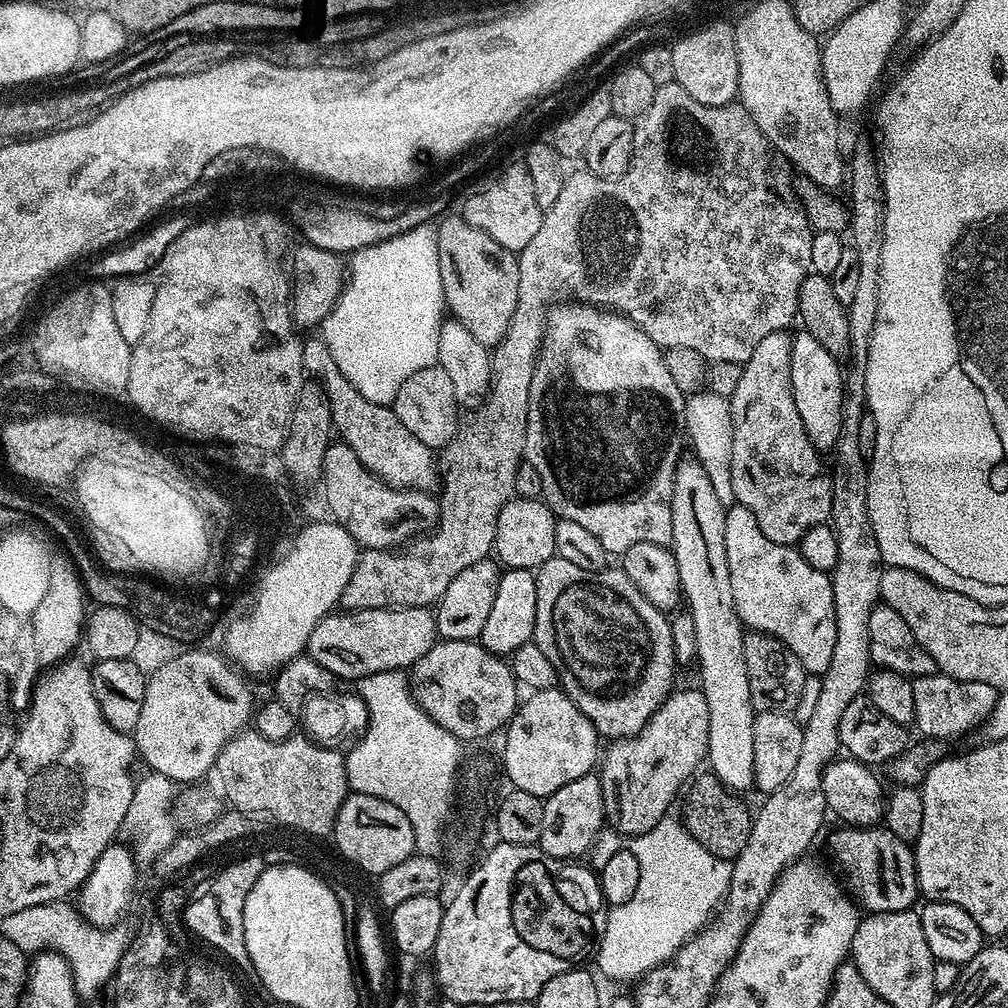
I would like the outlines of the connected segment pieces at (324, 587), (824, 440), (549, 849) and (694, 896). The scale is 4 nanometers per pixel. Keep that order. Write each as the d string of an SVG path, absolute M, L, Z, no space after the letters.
M333 522L306 526L300 533L300 540L296 540L296 556L292 556L288 564L280 564L280 568L276 568L276 572L264 580L264 592L260 592L260 608L256 608L248 620L232 624L232 636L228 636L227 659L233 665L241 664L252 676L264 676L267 672L278 673L284 665L299 657L308 647L314 626L318 626L318 622L339 605L342 590L346 590L346 582L350 582L357 555L356 541L352 535L344 536L341 524Z
M803 330L797 332L798 334L795 333L792 336L792 357L790 358L790 382L792 383L792 393L794 394L794 406L798 406L798 418L802 420L802 426L816 451L820 454L831 453L840 437L842 422L844 421L846 376L842 371L841 361L834 359L810 333Z
M589 774L582 778L574 778L574 782L566 782L566 786L562 786L544 800L542 834L538 847L559 860L583 857L580 855L595 842L600 827L603 829L605 824L599 775Z
M663 816L653 828L646 830L641 836L631 837L630 847L634 858L638 858L638 891L634 898L630 898L630 902L622 902L622 906L609 911L604 937L596 951L599 971L618 982L624 981L624 978L637 979L654 967L667 963L688 938L704 927L728 892L731 863L710 854L710 850L703 848L674 816Z

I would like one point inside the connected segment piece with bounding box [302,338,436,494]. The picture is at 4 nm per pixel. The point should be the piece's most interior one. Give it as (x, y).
(372, 429)

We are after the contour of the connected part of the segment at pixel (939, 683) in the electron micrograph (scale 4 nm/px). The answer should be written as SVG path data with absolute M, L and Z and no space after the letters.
M943 674L917 676L912 680L914 690L914 728L921 732L921 737L932 742L945 742L954 736L968 732L972 727L983 725L996 705L997 689L982 682L955 680Z

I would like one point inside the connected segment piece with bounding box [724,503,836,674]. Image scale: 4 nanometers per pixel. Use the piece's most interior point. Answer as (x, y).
(777, 593)

